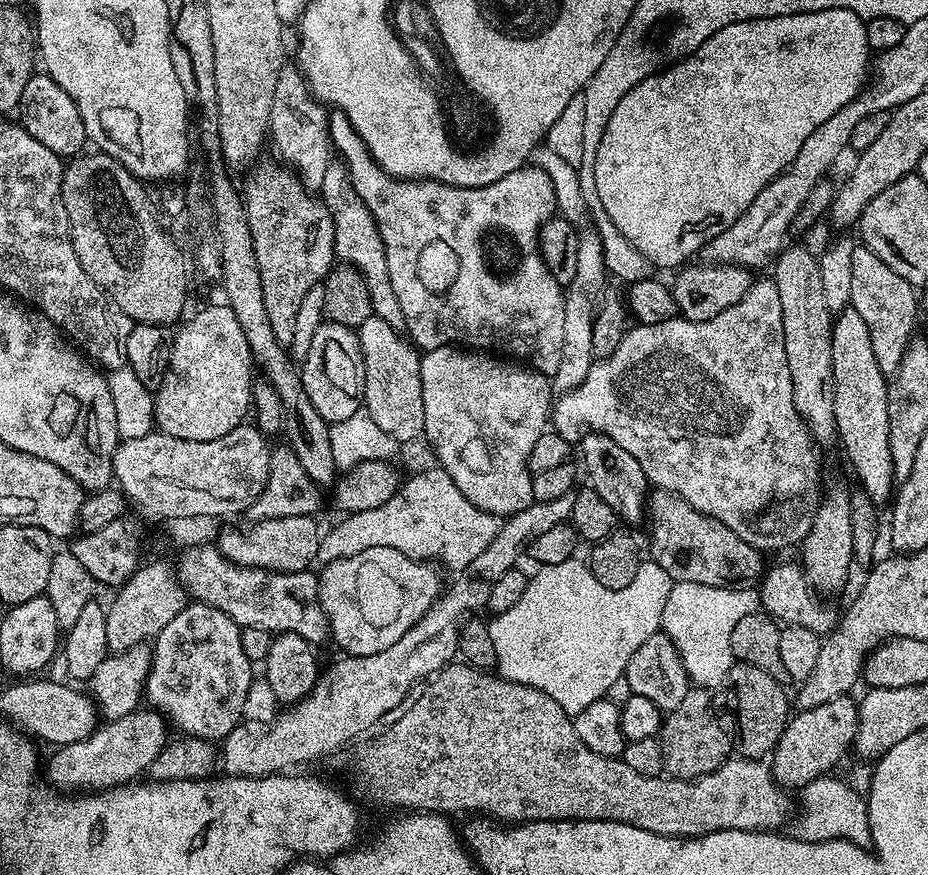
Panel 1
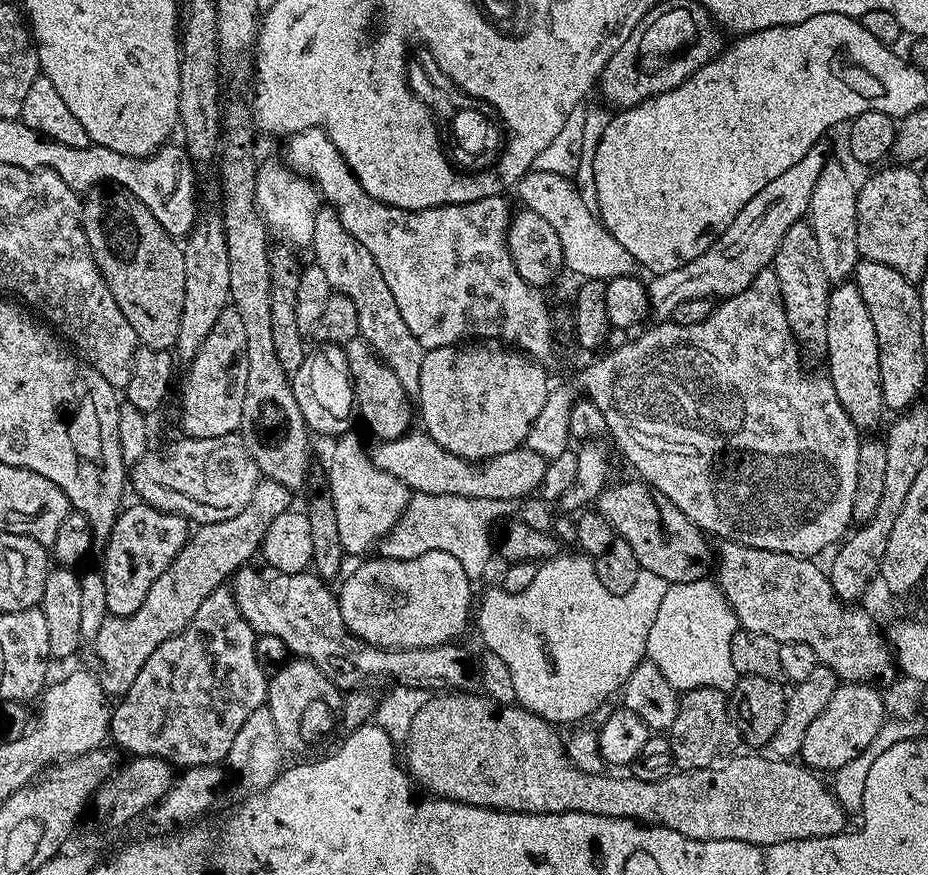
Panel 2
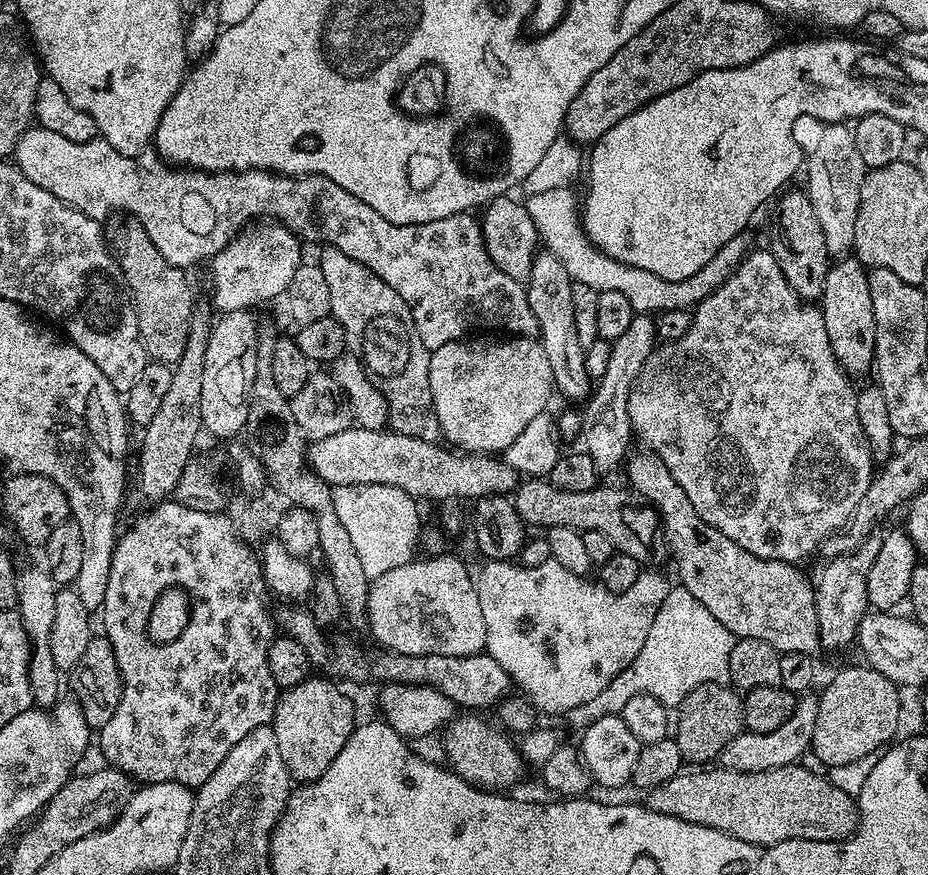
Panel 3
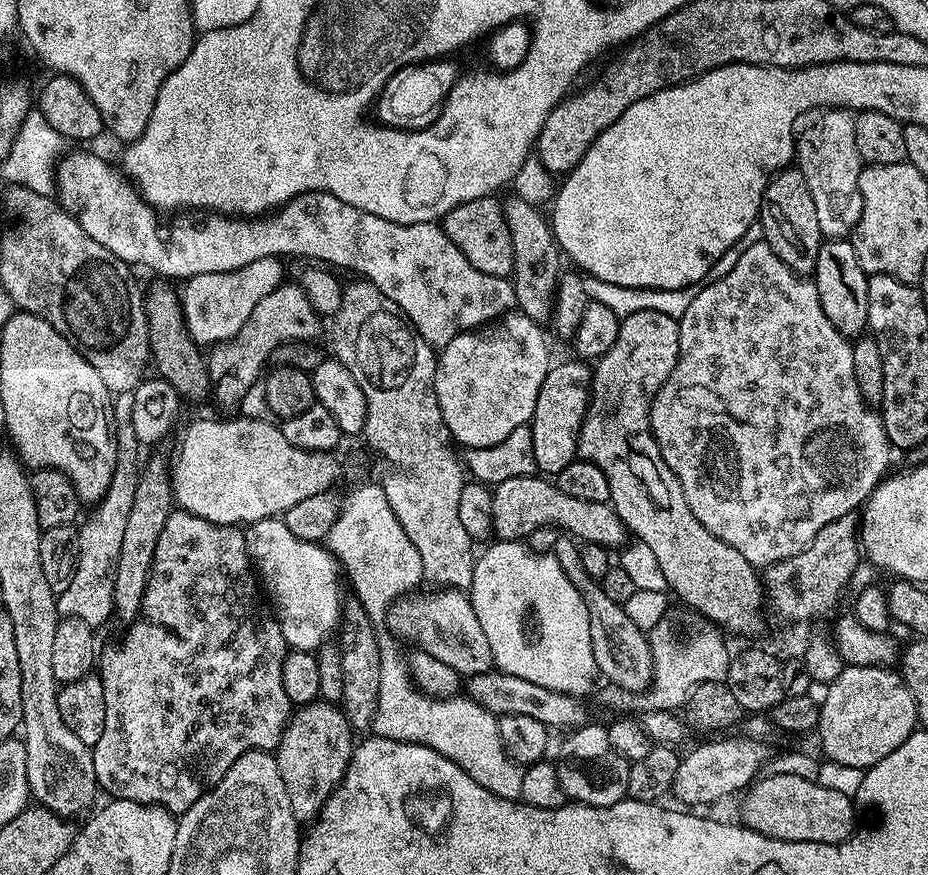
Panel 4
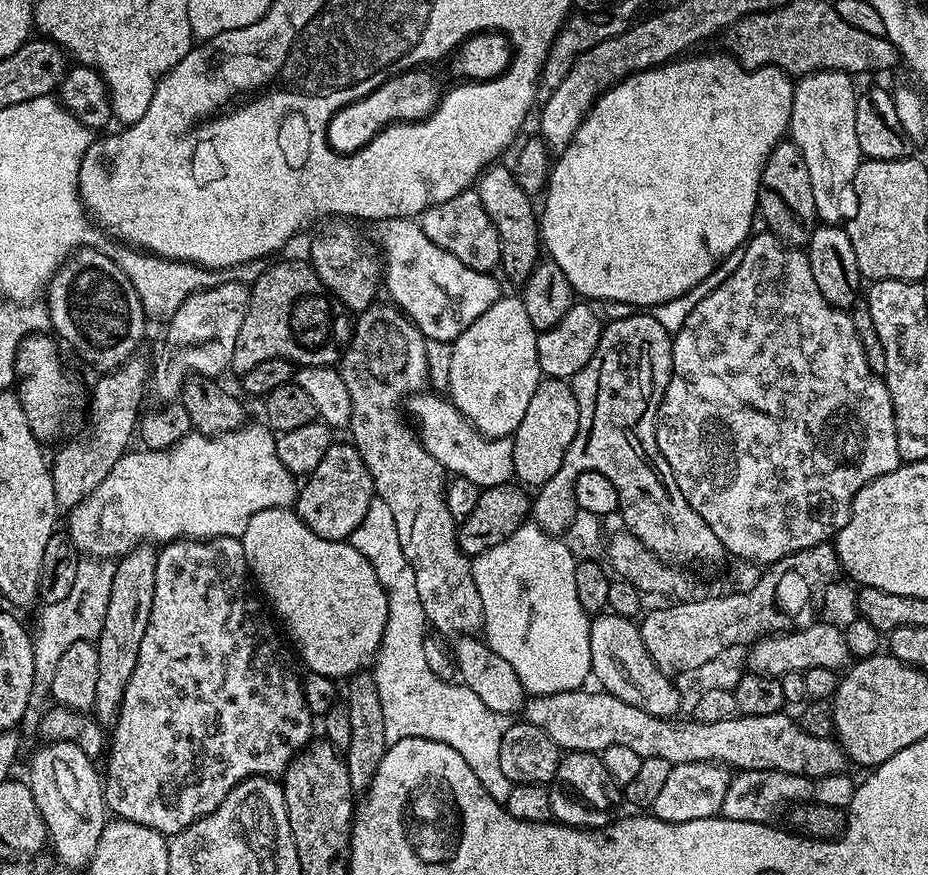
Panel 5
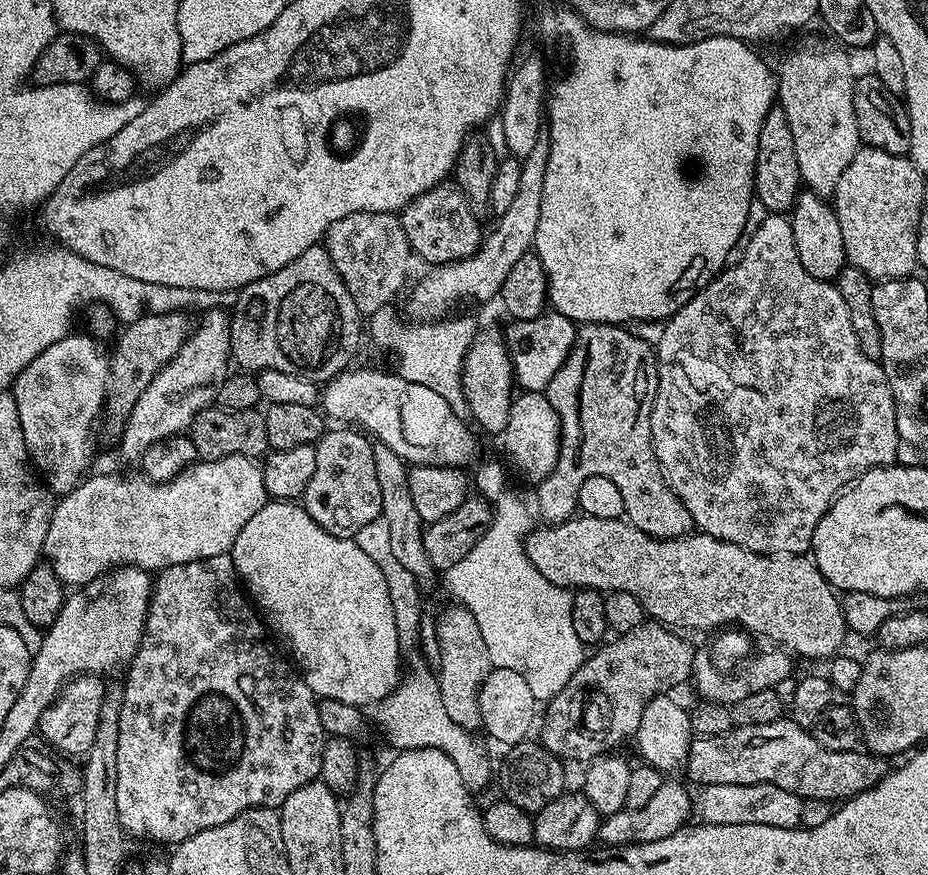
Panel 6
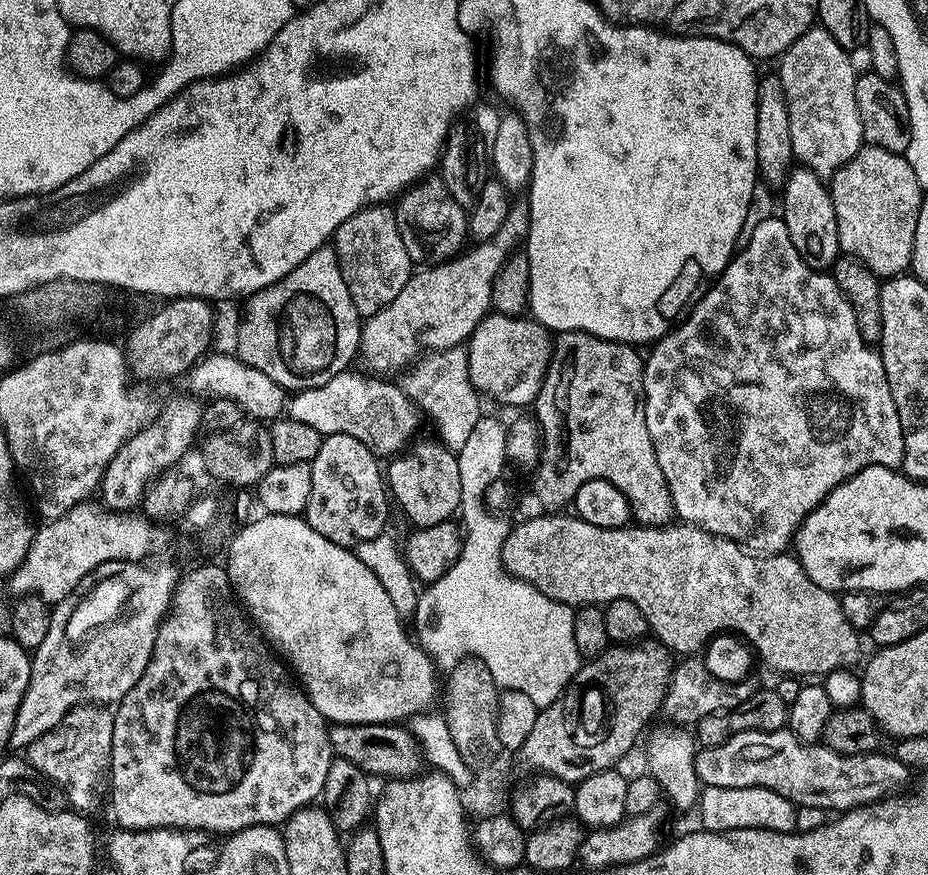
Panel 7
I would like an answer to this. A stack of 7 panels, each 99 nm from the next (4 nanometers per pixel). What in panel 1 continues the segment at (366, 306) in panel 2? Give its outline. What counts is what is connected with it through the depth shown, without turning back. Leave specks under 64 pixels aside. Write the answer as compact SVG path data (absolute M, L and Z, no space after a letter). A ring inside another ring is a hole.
M343 162L328 163L326 178L322 178L322 186L318 192L334 218L334 246L337 261L347 264L349 268L355 268L366 282L366 290L370 290L372 314L382 318L382 322L390 322L392 328L403 329L402 306L398 302L398 297L394 295L393 284L390 283L390 269L386 267L386 250L382 242L382 234L366 202L358 198L354 190L354 182Z

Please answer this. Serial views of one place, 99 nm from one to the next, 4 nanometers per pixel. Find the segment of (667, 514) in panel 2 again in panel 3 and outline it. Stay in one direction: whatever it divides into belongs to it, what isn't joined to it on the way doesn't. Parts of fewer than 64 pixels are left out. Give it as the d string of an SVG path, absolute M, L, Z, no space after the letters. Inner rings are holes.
M528 478L515 489L514 503L517 514L525 525L537 524L540 530L570 527L581 534L586 532L606 534L616 552L633 556L641 565L648 566L651 565L648 564L651 560L658 559L666 552L660 516L655 508L647 503L632 504L633 497L625 492L619 492L616 488L597 486L573 494L571 490L558 490L553 484L548 483L547 479Z

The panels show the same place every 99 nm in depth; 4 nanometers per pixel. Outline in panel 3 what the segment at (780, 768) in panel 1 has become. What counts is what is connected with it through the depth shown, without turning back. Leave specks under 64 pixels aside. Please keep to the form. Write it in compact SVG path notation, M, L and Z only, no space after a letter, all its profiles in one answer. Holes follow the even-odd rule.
M867 666L859 667L844 668L841 672L834 673L832 681L825 686L824 693L819 693L818 696L818 722L814 722L814 738L810 752L828 768L845 765L846 762L857 761L858 758L879 753L881 749L891 745L897 739L896 731L900 728L900 722L902 724L897 684L890 682L890 678L878 674L878 670Z

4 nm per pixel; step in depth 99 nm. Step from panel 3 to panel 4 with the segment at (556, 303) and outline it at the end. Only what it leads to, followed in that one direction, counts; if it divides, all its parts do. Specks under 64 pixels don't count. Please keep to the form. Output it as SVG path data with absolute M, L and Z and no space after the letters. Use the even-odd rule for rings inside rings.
M509 195L509 200L503 201L504 221L510 230L510 242L512 243L512 289L516 295L516 308L523 312L525 316L529 316L531 320L537 322L548 322L552 318L552 310L556 298L556 283L560 281L562 275L562 267L560 268L560 260L562 261L562 253L560 245L556 242L556 236L552 232L552 226L547 215L544 216L539 207L530 202L524 201L519 196Z

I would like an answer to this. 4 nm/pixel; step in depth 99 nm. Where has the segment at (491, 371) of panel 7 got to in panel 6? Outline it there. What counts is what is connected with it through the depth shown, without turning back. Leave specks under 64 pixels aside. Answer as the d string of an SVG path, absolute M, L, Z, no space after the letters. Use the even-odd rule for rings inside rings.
M555 310L545 311L538 318L512 320L509 325L506 347L512 358L515 383L525 392L544 392L576 345L577 325Z

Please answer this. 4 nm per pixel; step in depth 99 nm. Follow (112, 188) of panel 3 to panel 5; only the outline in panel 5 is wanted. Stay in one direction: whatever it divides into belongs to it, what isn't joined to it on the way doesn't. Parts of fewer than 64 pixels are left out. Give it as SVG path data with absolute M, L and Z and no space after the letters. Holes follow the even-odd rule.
M397 218L383 221L377 228L380 228L376 236L380 239L383 291L388 291L387 299L407 317L425 341L457 340L500 299L502 289L495 275L468 268L446 250L434 246L434 242L422 234L419 223Z

